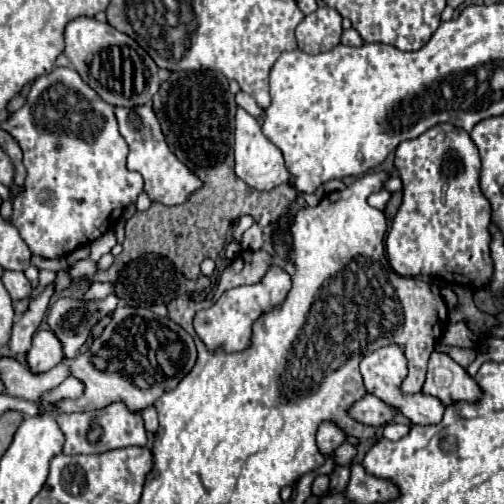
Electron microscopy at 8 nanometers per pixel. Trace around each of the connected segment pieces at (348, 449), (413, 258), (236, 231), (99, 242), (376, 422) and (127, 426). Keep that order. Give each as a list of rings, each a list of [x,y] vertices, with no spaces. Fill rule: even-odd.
[[[344,441],[344,443],[336,449],[336,452],[333,452],[334,460],[336,460],[338,465],[350,467],[352,459],[356,456],[356,452],[358,452],[358,446]]]
[[[450,124],[432,126],[418,138],[404,140],[396,148],[394,162],[404,184],[404,198],[386,236],[386,256],[390,266],[400,276],[438,276],[448,282],[462,284],[470,290],[486,288],[494,274],[494,262],[490,258],[490,202],[486,202],[478,186],[480,158],[478,148],[474,142],[470,142],[468,132]],[[438,130],[446,132],[444,142],[436,142],[434,136]]]
[[[242,216],[242,218],[238,218],[238,220],[234,222],[234,226],[232,226],[232,238],[234,238],[236,242],[240,242],[242,234],[244,234],[252,224],[254,224],[252,216]]]
[[[109,230],[106,234],[103,234],[92,243],[93,244],[90,245],[89,258],[97,262],[104,254],[111,252],[117,240],[113,231]]]
[[[366,394],[364,398],[360,398],[360,400],[356,400],[352,404],[348,414],[356,422],[360,422],[360,424],[366,424],[366,426],[384,426],[384,424],[388,424],[396,416],[396,410],[392,410],[384,402],[378,402],[378,398],[374,398],[372,394]]]
[[[114,404],[106,410],[94,410],[86,414],[58,414],[58,424],[66,436],[66,454],[98,454],[126,446],[146,446],[146,430],[140,414],[130,414],[126,406]]]

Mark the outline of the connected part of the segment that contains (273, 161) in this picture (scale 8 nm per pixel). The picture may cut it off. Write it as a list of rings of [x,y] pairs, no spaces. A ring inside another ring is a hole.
[[[238,108],[238,112],[236,112],[236,144],[234,144],[234,154],[236,154],[236,176],[242,178],[250,188],[272,190],[274,186],[278,186],[282,182],[288,182],[292,178],[290,170],[284,164],[282,152],[262,134],[258,120],[254,116],[250,116],[242,108]]]

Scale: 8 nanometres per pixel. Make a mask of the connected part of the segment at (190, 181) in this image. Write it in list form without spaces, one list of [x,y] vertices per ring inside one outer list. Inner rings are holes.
[[[146,104],[134,108],[116,108],[116,118],[120,124],[120,134],[130,146],[128,168],[142,174],[144,192],[148,192],[154,202],[162,202],[166,206],[182,204],[194,190],[202,186],[202,182],[198,182],[198,178],[194,178],[194,174],[190,174],[190,170],[186,170],[186,166],[182,166],[182,162],[178,162],[178,158],[174,158],[170,152],[152,106]]]

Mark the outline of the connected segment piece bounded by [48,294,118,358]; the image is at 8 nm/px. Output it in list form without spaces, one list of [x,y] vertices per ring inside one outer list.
[[[114,294],[104,300],[86,302],[84,298],[60,296],[48,312],[48,328],[62,344],[64,358],[76,358],[82,344],[88,340],[94,324],[108,316],[118,304]]]

